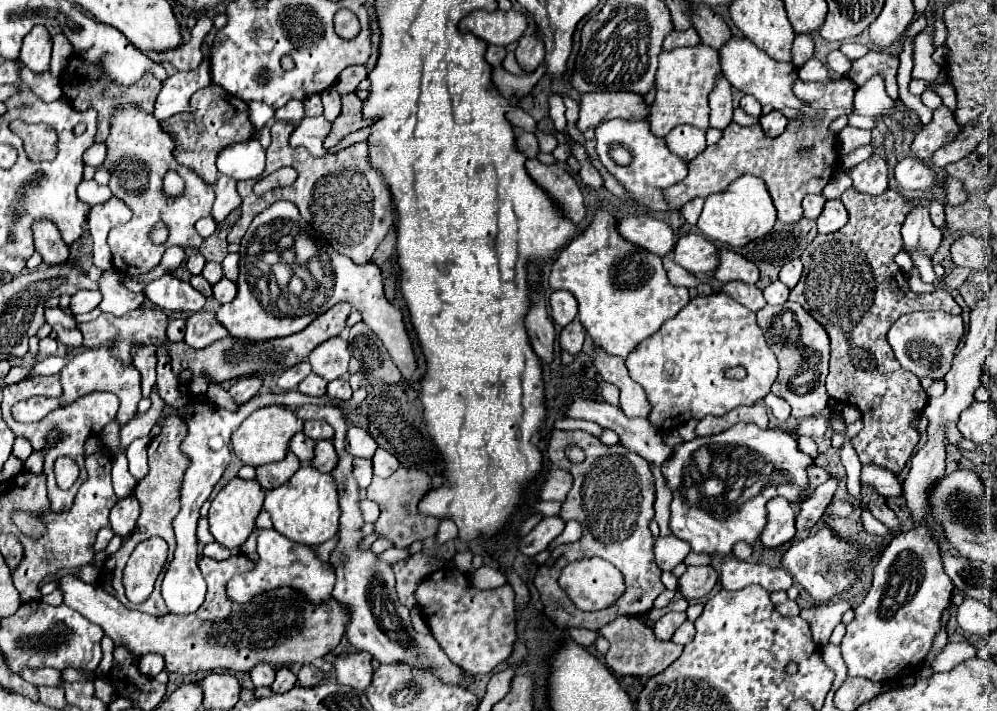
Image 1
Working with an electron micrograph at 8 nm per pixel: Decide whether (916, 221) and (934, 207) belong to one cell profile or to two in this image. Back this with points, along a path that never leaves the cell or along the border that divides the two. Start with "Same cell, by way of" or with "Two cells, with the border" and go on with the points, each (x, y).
Two cells, with the border (927, 204), (929, 207), (930, 217), (933, 221), (933, 224), (937, 226), (937, 228), (941, 229)

